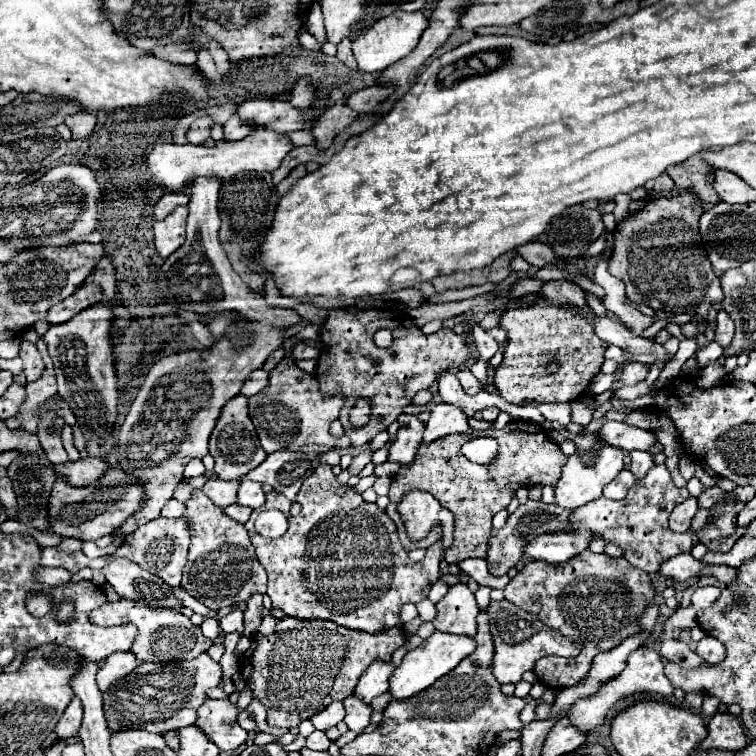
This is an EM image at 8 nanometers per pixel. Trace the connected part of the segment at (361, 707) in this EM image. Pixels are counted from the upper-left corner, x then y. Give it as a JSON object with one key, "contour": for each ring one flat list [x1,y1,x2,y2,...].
{"contour":[[347,696,343,700,345,704,345,724,349,726,351,732,361,734,365,730,365,726,369,724,369,716,371,716,371,706,369,704,361,704,361,700,357,700,357,696]]}

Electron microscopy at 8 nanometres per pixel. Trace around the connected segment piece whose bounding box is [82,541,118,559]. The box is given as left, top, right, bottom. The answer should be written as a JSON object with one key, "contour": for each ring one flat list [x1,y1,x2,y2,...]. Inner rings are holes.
{"contour":[[84,541,82,550,84,554,91,559,98,558,104,555,111,555,117,550,118,546,109,545,105,548,98,548,93,541]]}

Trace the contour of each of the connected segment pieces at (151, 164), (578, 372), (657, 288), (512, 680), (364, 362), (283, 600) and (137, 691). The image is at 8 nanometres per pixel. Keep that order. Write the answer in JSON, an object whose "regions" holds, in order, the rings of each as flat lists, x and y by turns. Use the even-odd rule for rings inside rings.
{"regions":[[[255,128,249,136,239,142,217,142,213,148,207,146,193,146,193,144,171,144,163,142,157,144,147,154,147,172,151,174,153,182,167,192,181,192,185,190,197,176,211,176,211,178,231,178,239,172,273,172,279,168,285,154,291,150,291,142,285,134,277,134,273,130]],[[551,280,551,282,543,282,541,290,537,294,533,294,537,300,533,300,531,304,517,304,519,298,513,300,513,306,509,306,499,320,499,328,507,330,507,346,505,346,505,354,503,354,503,362,501,366,495,370,495,386,499,390,499,394,511,402,511,404,521,404,523,400,535,400,535,402,571,402,577,400,587,386,591,384,593,376,601,370,603,364,603,354,607,344,597,338,597,334,593,332,593,316,595,312,589,308,587,300,585,300,585,292,569,280],[549,360,559,360,559,370,555,374,549,374,545,370]],[[681,194,675,198,647,200,643,210,617,226,609,272,625,282,631,302,667,314,693,314,703,300,711,304,723,300,719,278,699,238,697,224,701,214,703,208,691,200,691,194]],[[509,600,493,602,489,604,489,620,491,620,491,634,495,642,495,656,493,656,493,674,501,684,517,684,523,676,523,672,533,670,535,662,541,656,555,654,555,656,577,656,579,644,571,642,569,638,561,636,557,630,551,630,531,614,523,612]],[[379,308,349,314,345,310,331,310,327,320,321,324,321,354,317,360,315,376,323,394,345,394,349,406,357,398,367,398,371,402,371,418,365,426,355,428,349,422,347,408,341,410,341,424,345,434,351,438,351,446,359,448,365,442,371,442,377,432,385,430,405,406,413,402,413,396,419,390,431,388,439,370,445,368,463,368,471,358,465,338,453,330,441,328,435,334,425,336,411,318,402,316,397,311],[379,328,387,328,393,334,393,344,389,348,377,348,373,336],[331,338,331,342,323,342]],[[321,464,313,470,295,500,303,506,297,516,291,516,291,502,277,492,269,492,263,504,263,508,277,508,287,516,289,528,283,536,261,538,261,534,255,532,253,522,261,508,253,510,245,526,257,558,267,570,267,594,273,608,283,610,287,616,301,620,321,618,353,630,379,632,399,626,401,606,423,600,429,588,439,580,439,558,453,542,452,512,449,512,449,528,445,528,442,540,428,548,423,562,413,562,401,546,397,526,387,512,377,504,365,502,353,486,339,484,329,464],[339,488,345,488,343,496,337,494]],[[207,652,185,662,143,662,137,672,133,672,133,676,125,676,121,684,115,684,103,694,107,724,111,730,141,728,155,734,179,730,183,726,195,724,197,710,207,700,207,690,217,688,221,682,221,664,211,660]]]}

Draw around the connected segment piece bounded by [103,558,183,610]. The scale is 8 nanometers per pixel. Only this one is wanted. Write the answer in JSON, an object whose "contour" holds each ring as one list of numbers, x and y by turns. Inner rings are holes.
{"contour":[[115,558,103,568,103,574,107,582,115,588,115,592,127,600,141,602,149,608,177,610,183,606,183,602,173,594,175,588,165,584,155,574,145,572,139,564,131,560]]}

